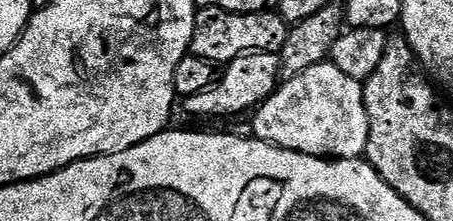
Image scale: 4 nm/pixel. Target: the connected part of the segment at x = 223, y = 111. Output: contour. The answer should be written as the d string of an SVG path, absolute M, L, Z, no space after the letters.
M246 53L244 57L230 62L222 70L213 87L197 95L182 98L181 109L195 117L235 117L238 113L250 114L275 94L281 84L278 53Z

